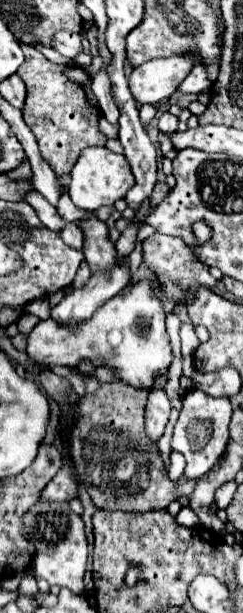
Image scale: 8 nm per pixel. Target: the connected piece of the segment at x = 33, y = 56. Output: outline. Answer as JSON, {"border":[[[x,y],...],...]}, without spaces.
{"border":[[[23,45],[25,61],[17,69],[17,75],[27,85],[27,101],[23,107],[23,119],[33,131],[39,143],[41,157],[51,165],[57,175],[69,175],[85,147],[105,145],[105,135],[99,131],[99,103],[91,93],[91,79],[81,67],[53,65],[43,53],[31,45]]]}

